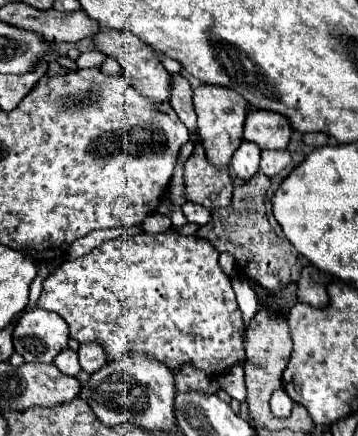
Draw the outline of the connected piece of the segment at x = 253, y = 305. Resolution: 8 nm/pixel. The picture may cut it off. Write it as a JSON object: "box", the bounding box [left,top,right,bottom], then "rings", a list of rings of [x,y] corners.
{"box":[231,275,259,333],"rings":[[[236,275],[231,279],[232,287],[236,294],[239,309],[242,313],[244,333],[249,325],[252,317],[259,308],[259,300],[254,290],[249,287],[250,283],[247,279],[240,275]]]}

